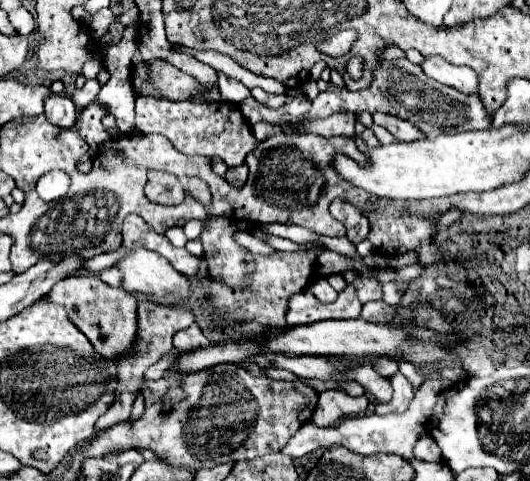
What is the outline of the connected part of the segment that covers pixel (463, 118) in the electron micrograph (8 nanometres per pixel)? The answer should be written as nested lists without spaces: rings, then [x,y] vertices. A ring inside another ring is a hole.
[[[389,48],[383,58],[381,66],[373,74],[373,84],[367,90],[349,92],[345,86],[329,84],[325,92],[321,92],[313,100],[313,108],[309,114],[301,116],[299,122],[311,120],[311,118],[329,118],[333,112],[347,110],[347,112],[385,112],[399,116],[401,120],[411,122],[417,126],[427,138],[435,138],[437,134],[459,134],[467,130],[487,130],[493,122],[493,116],[485,110],[481,98],[477,94],[463,94],[451,86],[439,84],[437,80],[431,80],[423,74],[421,66],[411,64],[405,54],[397,48]]]

